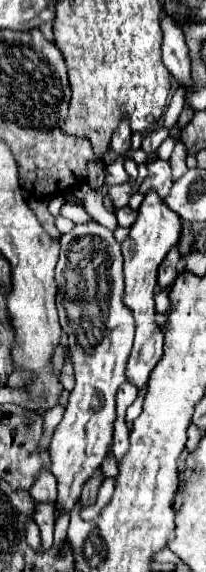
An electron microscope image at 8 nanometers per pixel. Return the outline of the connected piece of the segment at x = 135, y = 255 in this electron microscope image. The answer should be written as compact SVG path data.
M149 192L139 208L137 220L131 226L129 236L123 240L123 258L125 258L125 296L123 302L127 308L131 308L133 318L135 318L135 340L133 340L133 350L129 354L127 362L127 382L133 382L137 390L141 390L155 364L159 362L159 356L163 354L163 332L155 324L155 286L157 286L157 268L161 260L167 256L167 252L179 242L179 232L181 232L181 220L175 212L171 212L165 202L155 194Z

